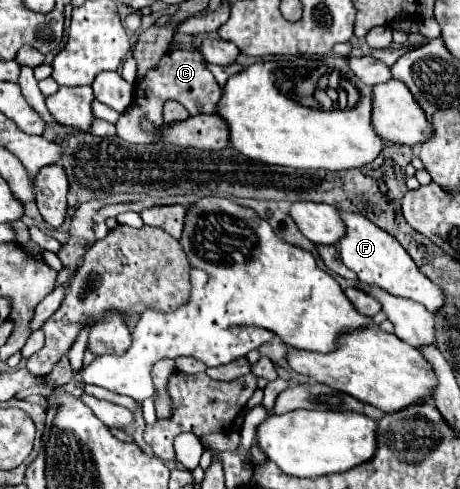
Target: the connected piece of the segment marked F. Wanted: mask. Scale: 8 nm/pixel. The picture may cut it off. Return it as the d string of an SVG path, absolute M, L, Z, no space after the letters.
M342 213L342 219L346 221L346 237L340 241L338 249L340 249L344 265L348 269L352 269L362 283L380 287L386 293L396 295L396 297L418 301L430 313L444 307L442 289L436 283L432 283L426 275L420 273L420 269L416 267L412 257L404 251L404 247L392 235L388 235L384 229L376 227L370 219L366 219L360 213Z

